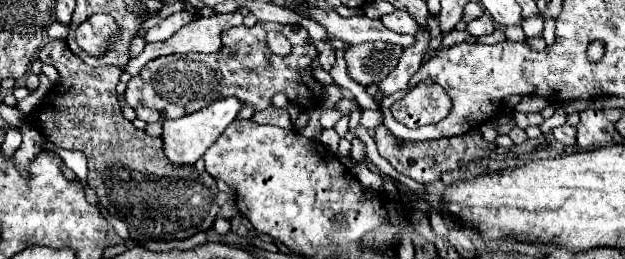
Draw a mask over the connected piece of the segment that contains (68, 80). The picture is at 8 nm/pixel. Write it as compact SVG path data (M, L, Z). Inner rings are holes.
M63 40L45 44L39 58L59 72L59 82L39 102L29 122L57 148L79 150L87 156L87 184L97 192L107 212L125 220L131 236L141 240L185 240L209 230L219 214L215 178L207 172L197 172L193 166L171 164L163 158L161 140L137 130L121 114L115 92L121 70L115 66L87 66L71 54Z

